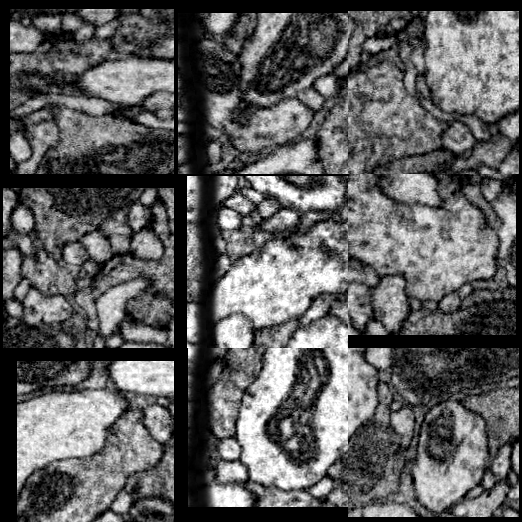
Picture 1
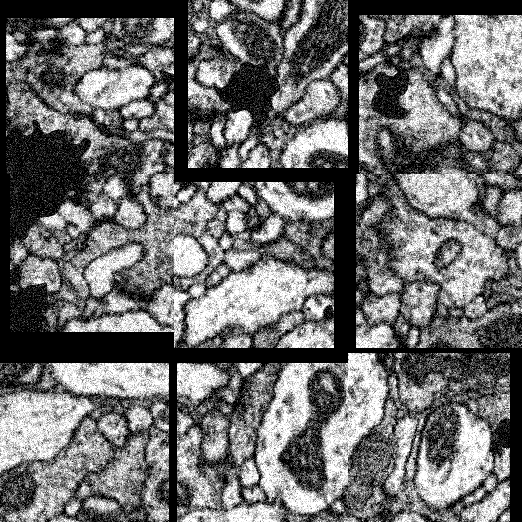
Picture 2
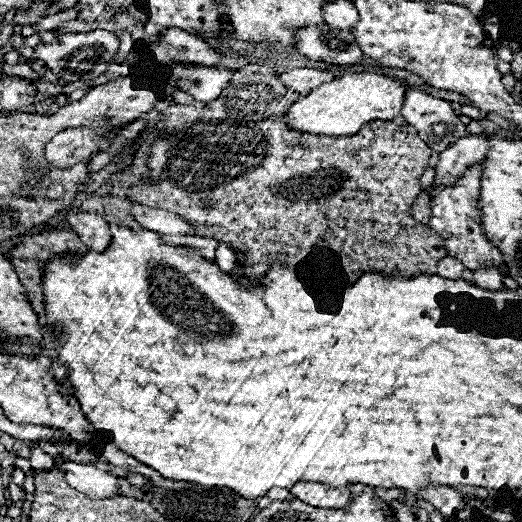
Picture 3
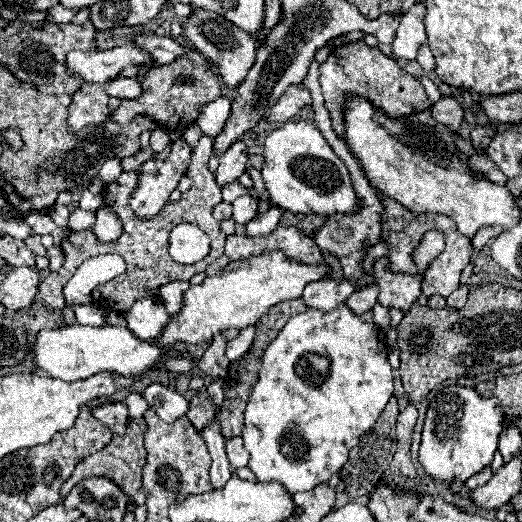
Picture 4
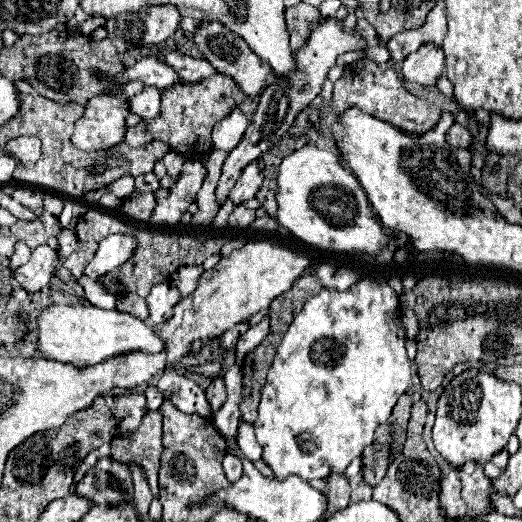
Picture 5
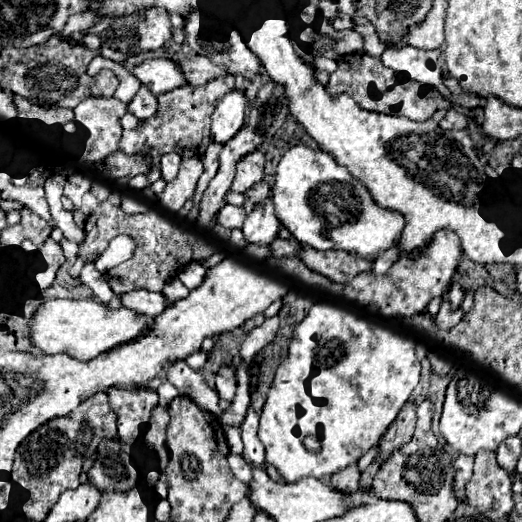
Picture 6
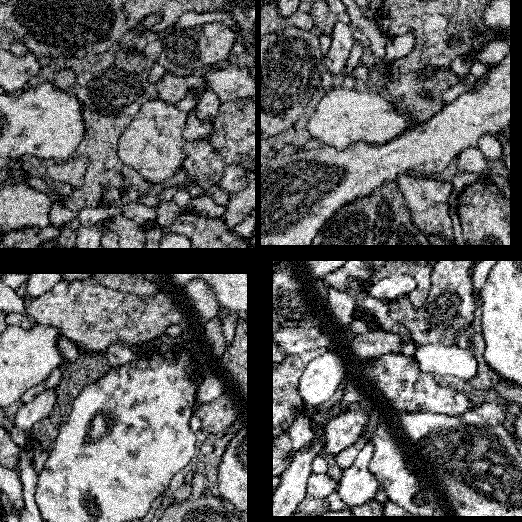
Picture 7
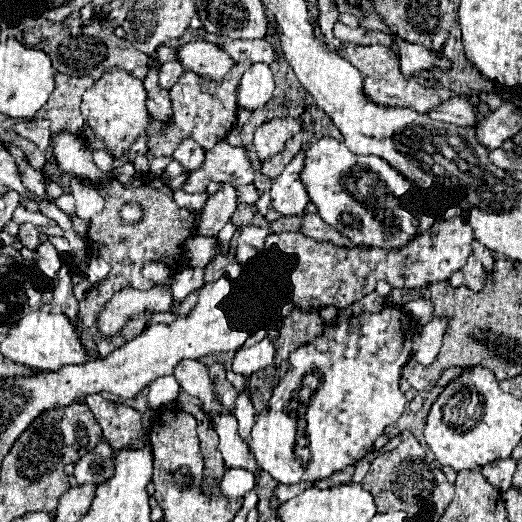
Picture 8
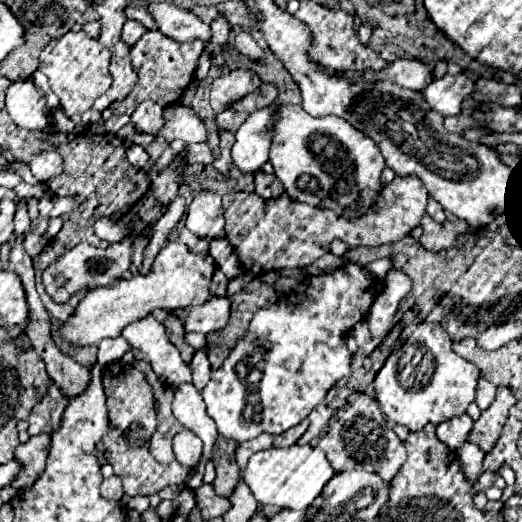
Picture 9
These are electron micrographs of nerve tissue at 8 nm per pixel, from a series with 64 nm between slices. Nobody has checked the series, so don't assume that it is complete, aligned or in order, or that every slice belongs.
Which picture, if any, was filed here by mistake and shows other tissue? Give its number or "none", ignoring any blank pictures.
3

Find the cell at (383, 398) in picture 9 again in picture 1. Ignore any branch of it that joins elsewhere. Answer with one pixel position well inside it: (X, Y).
(452, 456)

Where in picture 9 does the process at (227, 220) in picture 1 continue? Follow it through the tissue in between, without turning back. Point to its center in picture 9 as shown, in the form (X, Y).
(249, 154)

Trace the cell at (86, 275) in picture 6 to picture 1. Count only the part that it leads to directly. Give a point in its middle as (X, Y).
(138, 333)

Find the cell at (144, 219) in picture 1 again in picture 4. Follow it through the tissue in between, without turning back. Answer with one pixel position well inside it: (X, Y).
(91, 203)

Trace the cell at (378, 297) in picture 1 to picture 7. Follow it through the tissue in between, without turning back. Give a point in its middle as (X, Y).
(91, 315)

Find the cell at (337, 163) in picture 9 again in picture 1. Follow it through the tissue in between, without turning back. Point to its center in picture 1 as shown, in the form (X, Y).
(323, 192)

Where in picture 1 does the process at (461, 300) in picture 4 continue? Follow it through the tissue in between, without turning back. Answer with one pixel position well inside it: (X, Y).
(452, 302)

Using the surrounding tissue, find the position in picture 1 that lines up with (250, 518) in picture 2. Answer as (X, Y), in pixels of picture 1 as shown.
(229, 491)

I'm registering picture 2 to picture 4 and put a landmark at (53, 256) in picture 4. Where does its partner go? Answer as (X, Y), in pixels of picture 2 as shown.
(76, 240)

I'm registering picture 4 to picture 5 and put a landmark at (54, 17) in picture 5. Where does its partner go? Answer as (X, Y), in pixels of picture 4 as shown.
(39, 5)

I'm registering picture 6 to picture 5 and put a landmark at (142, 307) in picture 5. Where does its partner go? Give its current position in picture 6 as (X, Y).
(151, 300)

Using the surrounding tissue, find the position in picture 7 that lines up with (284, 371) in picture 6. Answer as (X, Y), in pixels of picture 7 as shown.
(60, 440)

